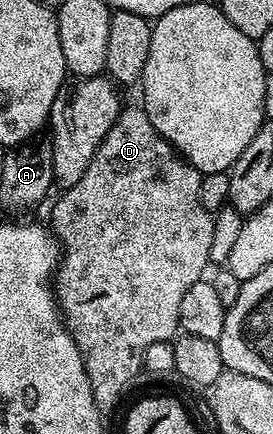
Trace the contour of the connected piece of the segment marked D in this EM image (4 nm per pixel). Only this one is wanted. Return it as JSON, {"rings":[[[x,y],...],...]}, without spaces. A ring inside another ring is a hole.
{"rings":[[[126,106],[123,107],[112,130],[108,130],[104,142],[100,142],[88,170],[84,170],[84,178],[80,178],[80,182],[76,182],[76,186],[65,189],[61,193],[62,197],[55,202],[54,209],[50,212],[48,224],[60,245],[60,263],[54,274],[52,287],[66,328],[72,334],[72,338],[84,358],[84,370],[88,370],[88,382],[92,382],[92,398],[96,398],[96,406],[103,414],[109,413],[109,408],[114,408],[121,402],[126,387],[137,378],[138,372],[143,371],[144,350],[148,350],[148,346],[152,346],[152,342],[173,341],[179,335],[180,301],[184,298],[184,294],[188,294],[188,286],[203,279],[205,272],[202,271],[210,264],[209,251],[212,243],[214,217],[200,200],[202,177],[203,173],[196,171],[188,161],[183,160],[174,151],[174,147],[154,129],[152,122],[148,122],[148,114],[142,107]]]}

